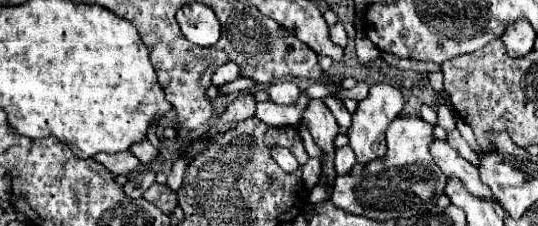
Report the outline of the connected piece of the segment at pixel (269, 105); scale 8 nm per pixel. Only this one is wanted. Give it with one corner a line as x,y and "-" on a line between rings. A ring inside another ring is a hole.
306,93
300,95
298,99
298,105
288,105
288,107
282,107
282,105
274,105
272,101
266,101
266,103
258,103
256,105
256,117
260,121
264,121
266,125
270,127
284,127
284,125
296,125
300,121
300,113
304,109
304,105
310,101
310,97

